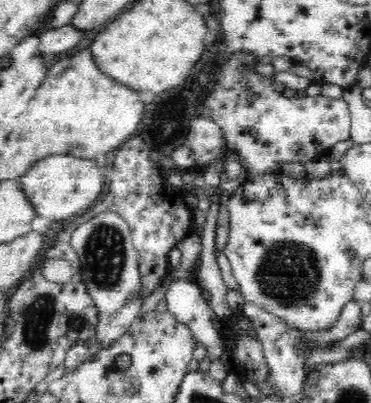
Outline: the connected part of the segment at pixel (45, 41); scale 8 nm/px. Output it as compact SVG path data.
M68 24L49 29L38 36L39 44L38 47L35 47L34 54L41 56L43 59L46 56L61 58L64 56L64 52L78 46L84 35L85 32L79 32L73 27L69 27Z

